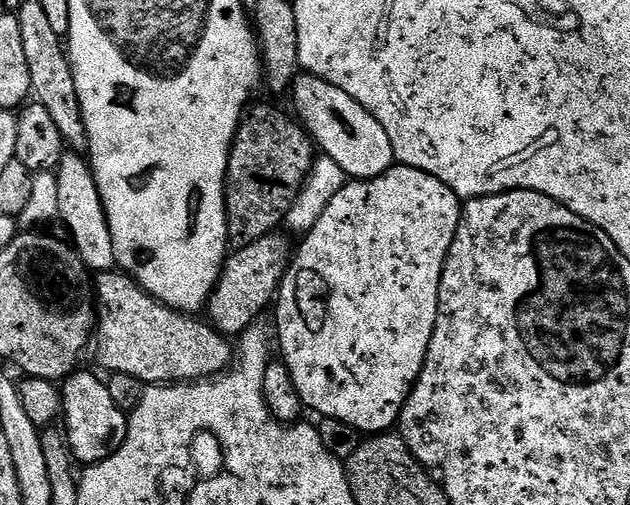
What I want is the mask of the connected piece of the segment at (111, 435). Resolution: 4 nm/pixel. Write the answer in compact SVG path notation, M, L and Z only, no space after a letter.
M81 369L67 377L61 389L63 396L63 421L67 441L76 462L83 465L98 465L109 458L130 434L128 414L113 402L106 382Z

